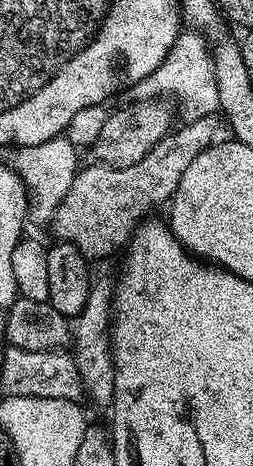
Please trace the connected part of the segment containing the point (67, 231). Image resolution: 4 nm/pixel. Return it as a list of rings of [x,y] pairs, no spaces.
[[[215,115],[181,124],[130,167],[113,169],[110,165],[88,163],[77,172],[74,183],[70,183],[70,191],[66,191],[66,199],[62,199],[52,217],[50,229],[57,233],[59,240],[73,245],[89,259],[104,257],[111,249],[121,250],[127,246],[136,226],[151,214],[148,212],[171,198],[182,179],[182,171],[194,163],[198,154],[229,137],[225,122]]]

